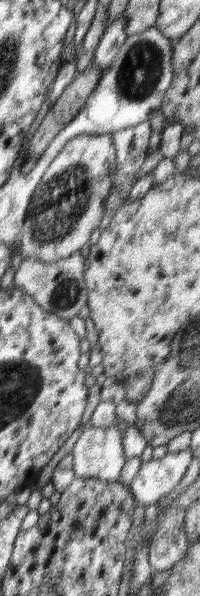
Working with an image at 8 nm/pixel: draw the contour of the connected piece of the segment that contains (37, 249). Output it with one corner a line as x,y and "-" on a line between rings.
79,134
60,149
33,193
22,225
20,250
25,258
52,262
83,251
104,216
104,201
116,178
117,155
111,134

